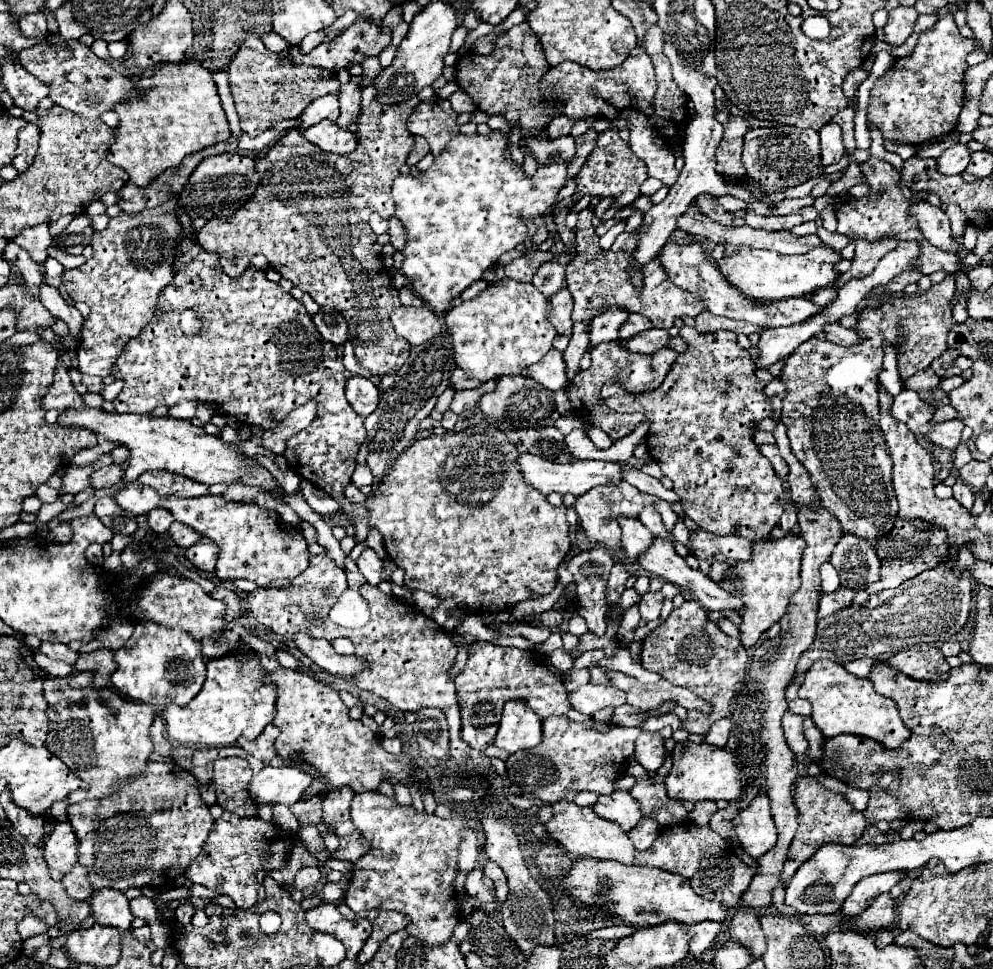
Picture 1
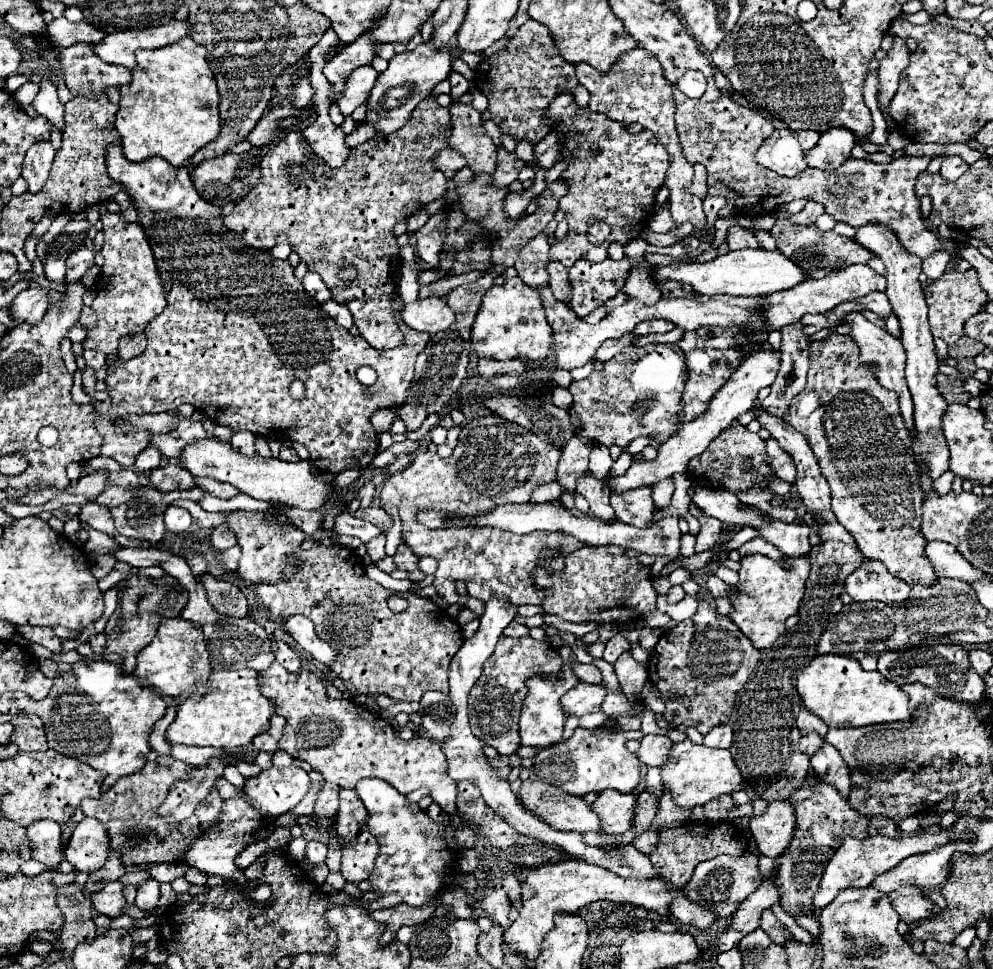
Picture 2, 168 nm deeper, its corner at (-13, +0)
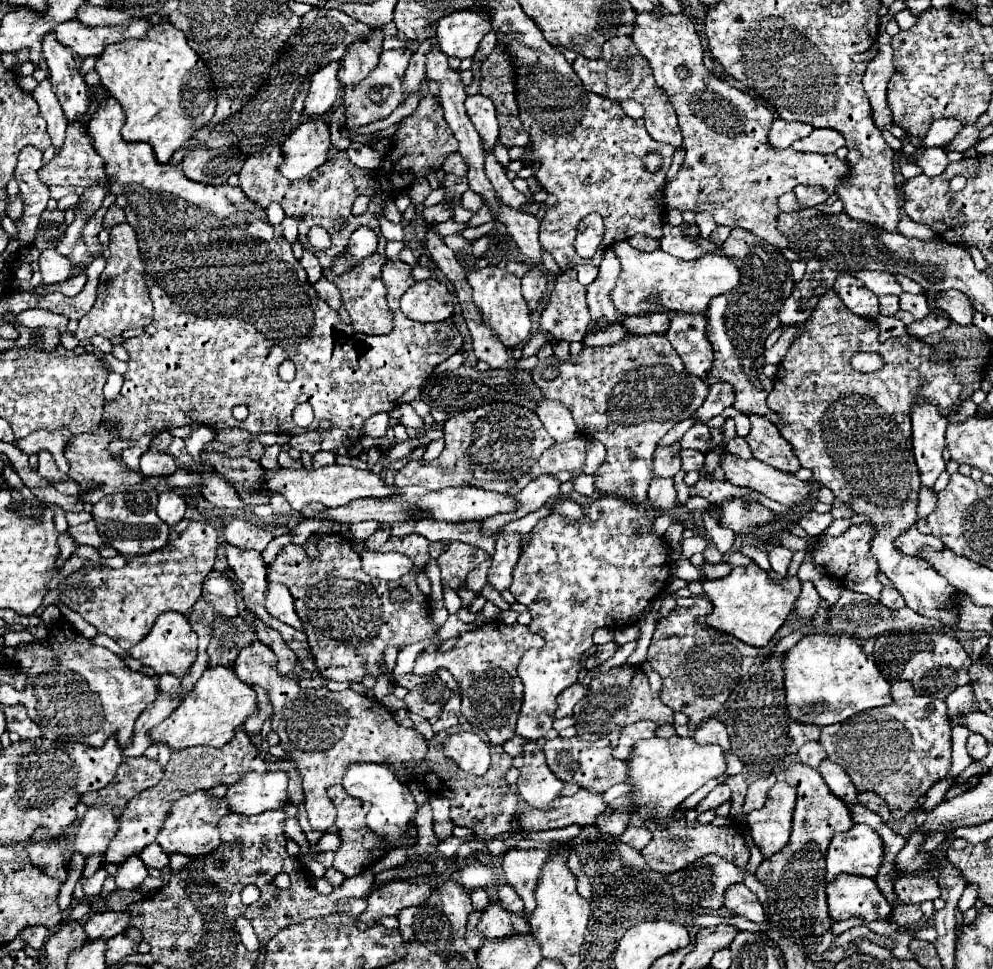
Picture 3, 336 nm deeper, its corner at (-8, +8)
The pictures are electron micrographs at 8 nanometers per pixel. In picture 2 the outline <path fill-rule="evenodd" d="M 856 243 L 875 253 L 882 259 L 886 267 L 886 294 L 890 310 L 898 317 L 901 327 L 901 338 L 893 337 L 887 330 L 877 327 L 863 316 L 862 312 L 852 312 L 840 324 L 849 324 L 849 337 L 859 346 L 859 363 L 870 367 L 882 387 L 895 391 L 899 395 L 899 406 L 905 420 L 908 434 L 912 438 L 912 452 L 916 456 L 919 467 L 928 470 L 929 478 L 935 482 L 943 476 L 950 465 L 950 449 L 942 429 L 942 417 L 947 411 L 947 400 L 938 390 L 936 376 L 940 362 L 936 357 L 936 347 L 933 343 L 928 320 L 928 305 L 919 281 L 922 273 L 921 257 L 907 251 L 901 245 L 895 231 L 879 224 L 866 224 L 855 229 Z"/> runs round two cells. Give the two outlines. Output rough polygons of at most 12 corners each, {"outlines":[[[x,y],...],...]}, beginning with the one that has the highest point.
{"outlines":[[[879,224],[856,243],[886,267],[913,400],[912,452],[935,482],[950,465],[921,257]],[[862,312],[840,324],[859,346],[859,363],[882,387],[895,391],[908,434],[913,400],[900,339]]]}

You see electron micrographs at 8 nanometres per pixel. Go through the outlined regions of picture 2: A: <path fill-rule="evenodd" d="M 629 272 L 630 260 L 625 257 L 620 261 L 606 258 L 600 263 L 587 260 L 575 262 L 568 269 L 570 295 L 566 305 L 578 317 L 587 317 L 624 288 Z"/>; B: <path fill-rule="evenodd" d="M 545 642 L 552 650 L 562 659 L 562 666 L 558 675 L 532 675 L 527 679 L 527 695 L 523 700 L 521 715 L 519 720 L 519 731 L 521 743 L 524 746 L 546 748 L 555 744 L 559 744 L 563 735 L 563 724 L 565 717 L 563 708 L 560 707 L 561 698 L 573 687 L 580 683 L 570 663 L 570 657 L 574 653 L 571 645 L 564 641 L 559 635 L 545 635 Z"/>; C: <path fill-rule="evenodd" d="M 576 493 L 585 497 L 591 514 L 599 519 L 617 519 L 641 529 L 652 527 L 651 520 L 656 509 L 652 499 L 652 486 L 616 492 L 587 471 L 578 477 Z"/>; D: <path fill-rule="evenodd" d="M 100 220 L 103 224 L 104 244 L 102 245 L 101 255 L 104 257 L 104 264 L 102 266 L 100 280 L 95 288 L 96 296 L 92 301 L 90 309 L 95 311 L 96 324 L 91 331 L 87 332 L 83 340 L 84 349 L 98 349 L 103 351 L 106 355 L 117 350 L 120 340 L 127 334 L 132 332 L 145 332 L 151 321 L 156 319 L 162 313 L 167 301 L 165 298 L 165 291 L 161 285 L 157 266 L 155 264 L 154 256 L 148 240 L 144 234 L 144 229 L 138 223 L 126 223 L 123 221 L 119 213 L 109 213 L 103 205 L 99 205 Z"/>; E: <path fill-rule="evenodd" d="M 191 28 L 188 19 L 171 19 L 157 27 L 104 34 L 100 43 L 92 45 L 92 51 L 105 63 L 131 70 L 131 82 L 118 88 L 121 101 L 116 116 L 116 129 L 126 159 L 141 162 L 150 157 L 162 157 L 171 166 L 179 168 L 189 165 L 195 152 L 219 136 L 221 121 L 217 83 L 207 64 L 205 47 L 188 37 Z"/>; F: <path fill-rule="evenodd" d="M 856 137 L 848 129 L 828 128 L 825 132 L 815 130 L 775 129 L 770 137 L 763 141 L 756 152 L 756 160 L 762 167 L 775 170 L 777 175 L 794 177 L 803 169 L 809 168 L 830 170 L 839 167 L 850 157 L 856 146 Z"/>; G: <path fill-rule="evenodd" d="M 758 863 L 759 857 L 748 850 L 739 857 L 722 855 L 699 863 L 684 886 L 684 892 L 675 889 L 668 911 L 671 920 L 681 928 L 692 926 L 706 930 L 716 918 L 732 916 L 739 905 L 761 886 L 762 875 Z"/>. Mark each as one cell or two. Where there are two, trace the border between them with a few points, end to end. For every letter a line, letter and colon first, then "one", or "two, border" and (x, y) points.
A: one
B: one
C: two, border (612, 491), (609, 495), (609, 503), (616, 518)
D: one
E: two, border (187, 36), (157, 48), (140, 48), (134, 54), (135, 65), (131, 70)
F: two, border (820, 133), (816, 142), (803, 156), (808, 165)
G: two, border (684, 892), (690, 902), (694, 902), (698, 906), (710, 911), (716, 917)

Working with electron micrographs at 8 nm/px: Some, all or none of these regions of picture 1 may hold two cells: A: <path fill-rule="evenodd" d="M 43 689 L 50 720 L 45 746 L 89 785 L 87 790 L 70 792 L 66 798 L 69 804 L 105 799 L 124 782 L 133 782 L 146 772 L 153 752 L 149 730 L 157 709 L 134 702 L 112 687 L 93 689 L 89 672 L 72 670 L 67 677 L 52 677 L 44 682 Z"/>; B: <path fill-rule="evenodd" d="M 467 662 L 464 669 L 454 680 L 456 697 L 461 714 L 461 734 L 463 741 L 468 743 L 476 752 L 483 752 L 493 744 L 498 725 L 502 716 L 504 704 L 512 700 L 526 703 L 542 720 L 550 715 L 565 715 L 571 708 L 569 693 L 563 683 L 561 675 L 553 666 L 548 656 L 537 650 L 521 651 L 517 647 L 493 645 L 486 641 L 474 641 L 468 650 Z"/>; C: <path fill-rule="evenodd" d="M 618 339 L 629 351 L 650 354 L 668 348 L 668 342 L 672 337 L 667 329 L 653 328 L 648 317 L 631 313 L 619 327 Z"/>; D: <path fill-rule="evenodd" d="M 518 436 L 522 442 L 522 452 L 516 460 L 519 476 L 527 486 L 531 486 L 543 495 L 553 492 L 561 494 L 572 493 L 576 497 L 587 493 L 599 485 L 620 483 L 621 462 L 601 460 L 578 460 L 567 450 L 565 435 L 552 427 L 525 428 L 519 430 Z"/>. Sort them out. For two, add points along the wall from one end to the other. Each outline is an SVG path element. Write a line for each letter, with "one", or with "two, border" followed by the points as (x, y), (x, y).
A: one
B: one
C: two, border (652, 328), (650, 327), (630, 338), (621, 340)
D: two, border (523, 450), (541, 455), (553, 462), (568, 463), (578, 460)

